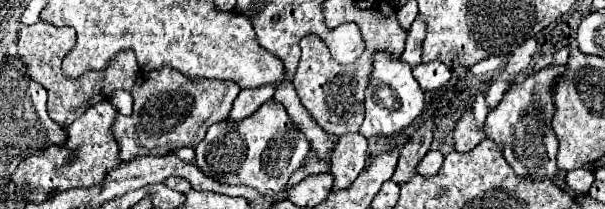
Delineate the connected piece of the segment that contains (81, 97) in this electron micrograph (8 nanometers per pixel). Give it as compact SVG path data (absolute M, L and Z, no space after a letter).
M38 21L34 25L22 25L18 39L18 57L26 65L30 79L34 79L48 91L48 113L62 127L68 127L70 123L74 123L74 119L82 117L86 109L90 109L90 105L96 105L98 101L110 103L110 93L120 89L130 91L140 73L136 55L132 51L122 51L113 58L106 71L88 71L78 79L68 79L62 75L60 63L64 55L74 47L74 43L76 43L74 29L56 27L46 21Z

